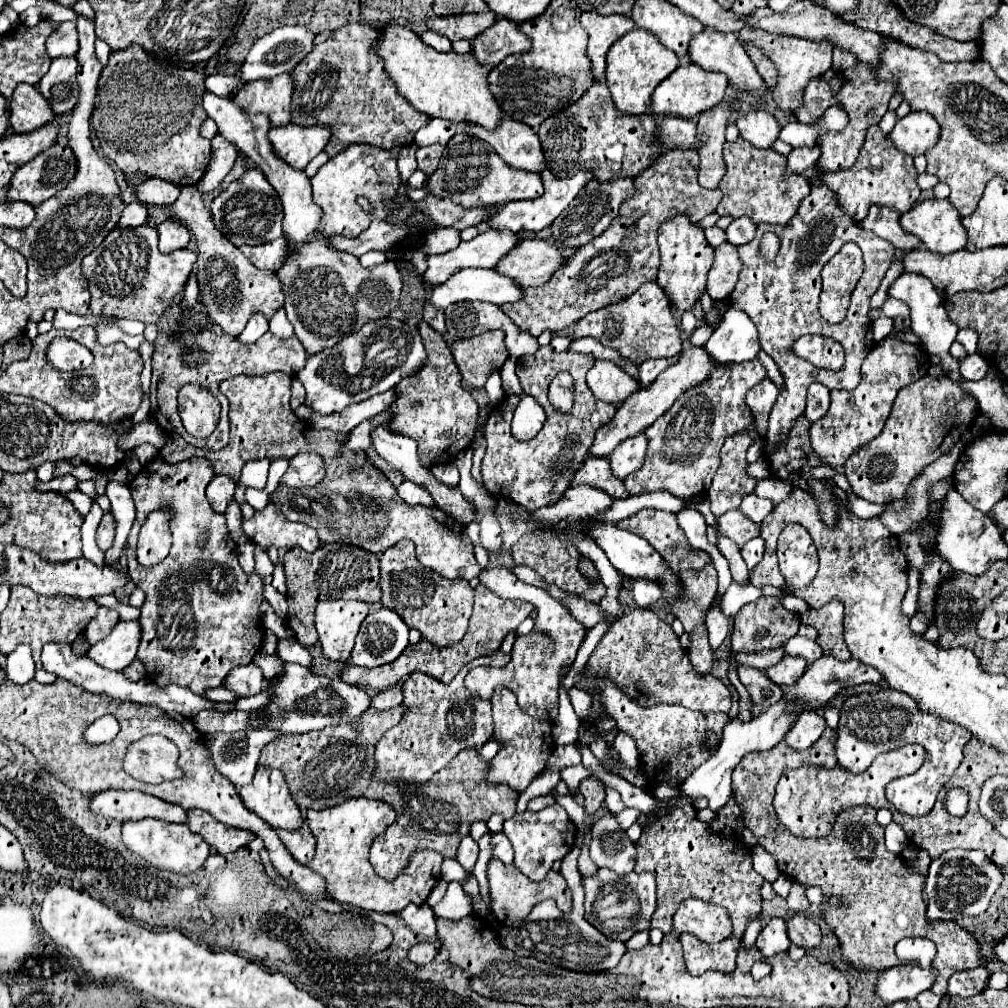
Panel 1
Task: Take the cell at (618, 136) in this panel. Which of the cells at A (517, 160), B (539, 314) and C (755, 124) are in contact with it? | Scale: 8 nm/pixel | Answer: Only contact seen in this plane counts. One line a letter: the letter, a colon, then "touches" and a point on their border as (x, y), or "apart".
A: touches (542, 150)
B: touches (646, 168)
C: apart

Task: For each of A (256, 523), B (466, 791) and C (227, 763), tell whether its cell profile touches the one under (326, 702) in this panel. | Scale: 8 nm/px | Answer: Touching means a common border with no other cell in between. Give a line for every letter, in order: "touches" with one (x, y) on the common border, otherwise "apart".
A: apart
B: touches (328, 726)
C: touches (272, 728)

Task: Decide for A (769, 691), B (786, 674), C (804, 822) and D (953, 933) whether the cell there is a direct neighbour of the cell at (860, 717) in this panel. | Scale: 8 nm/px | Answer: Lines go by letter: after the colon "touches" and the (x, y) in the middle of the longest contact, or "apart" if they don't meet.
A: apart
B: apart
C: touches (876, 757)
D: touches (835, 741)

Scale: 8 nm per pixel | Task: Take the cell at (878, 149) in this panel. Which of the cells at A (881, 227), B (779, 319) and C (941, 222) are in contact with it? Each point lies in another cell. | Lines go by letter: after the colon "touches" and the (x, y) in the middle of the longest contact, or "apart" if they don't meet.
A: touches (881, 205)
B: touches (837, 200)
C: touches (909, 208)

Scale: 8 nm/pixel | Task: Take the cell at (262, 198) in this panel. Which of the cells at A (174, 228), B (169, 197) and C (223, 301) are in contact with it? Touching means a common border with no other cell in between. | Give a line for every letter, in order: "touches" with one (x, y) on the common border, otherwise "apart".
A: apart
B: apart
C: touches (221, 232)

